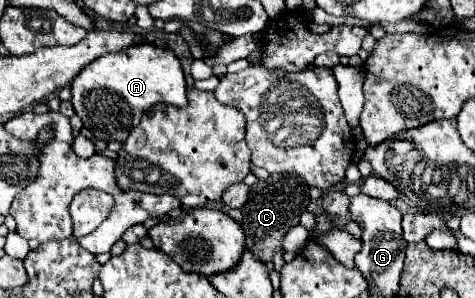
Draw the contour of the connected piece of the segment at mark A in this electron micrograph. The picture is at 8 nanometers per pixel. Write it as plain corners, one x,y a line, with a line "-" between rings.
141,43
139,47
127,47
119,53
109,53
97,57
89,63
77,79
73,79
71,103
75,113
81,117
83,127
87,127
95,139
125,141
129,131
141,121
143,111
157,103
169,103
177,107
187,105
185,97
185,75
179,59
169,47
155,47
151,43

